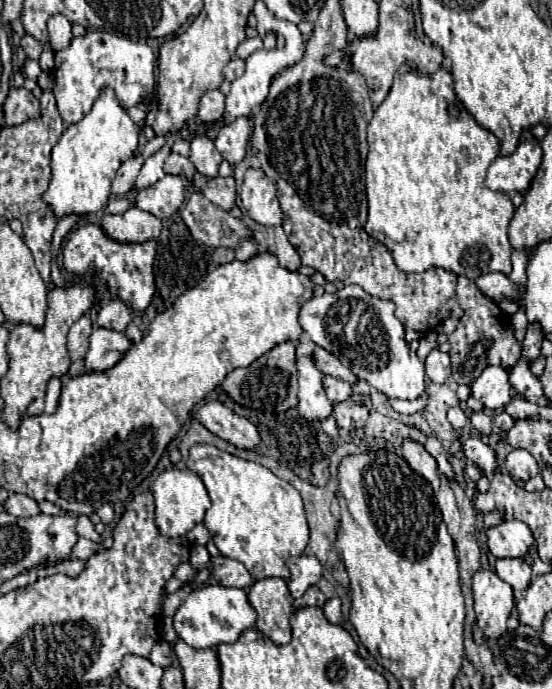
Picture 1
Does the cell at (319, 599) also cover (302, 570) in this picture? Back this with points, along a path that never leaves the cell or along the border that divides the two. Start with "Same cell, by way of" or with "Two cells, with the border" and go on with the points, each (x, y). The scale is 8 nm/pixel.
Two cells, with the border (295, 599), (301, 598), (306, 593), (306, 590), (310, 588), (310, 586), (316, 585)

